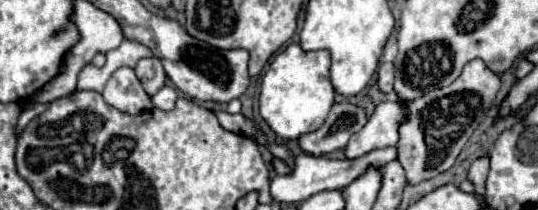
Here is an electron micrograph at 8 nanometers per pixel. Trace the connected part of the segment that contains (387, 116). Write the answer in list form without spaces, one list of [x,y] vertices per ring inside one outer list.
[[[385,101],[377,105],[369,123],[351,137],[349,145],[345,147],[345,155],[349,159],[361,157],[377,147],[395,145],[399,139],[399,127],[409,117],[409,109],[397,101]]]

